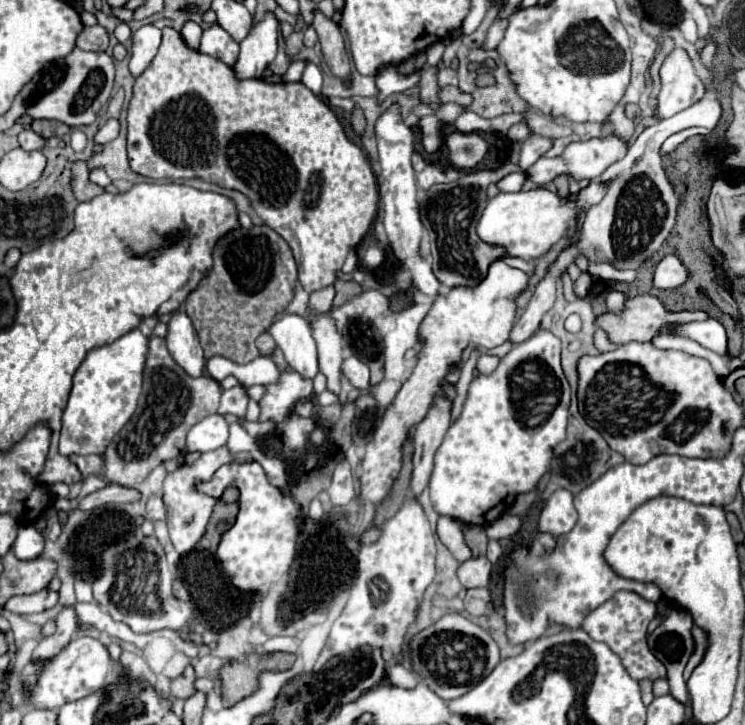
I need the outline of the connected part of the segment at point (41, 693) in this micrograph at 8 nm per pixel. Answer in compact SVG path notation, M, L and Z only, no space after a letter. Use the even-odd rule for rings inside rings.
M90 636L74 638L48 666L44 668L44 674L38 678L38 684L34 688L34 694L28 698L28 702L36 708L56 708L72 700L80 700L84 696L90 696L92 692L100 690L106 684L106 674L110 670L110 654L108 648Z

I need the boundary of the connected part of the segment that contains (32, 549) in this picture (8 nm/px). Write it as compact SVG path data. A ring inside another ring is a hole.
M26 522L18 530L18 538L14 542L14 552L18 560L34 560L44 546L44 540L36 532L34 522Z

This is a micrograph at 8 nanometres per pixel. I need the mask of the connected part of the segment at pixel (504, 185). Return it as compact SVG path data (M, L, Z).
M512 172L512 174L508 174L508 176L504 176L496 186L500 188L500 190L520 190L522 188L522 184L524 184L524 172Z

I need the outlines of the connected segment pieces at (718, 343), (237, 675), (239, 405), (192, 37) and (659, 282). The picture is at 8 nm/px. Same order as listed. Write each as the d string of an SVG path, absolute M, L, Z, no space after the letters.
M708 318L704 322L688 322L688 324L676 324L676 326L664 326L660 334L674 334L674 336L684 336L690 340L696 340L704 348L714 350L716 354L726 356L726 330L724 326Z
M272 654L268 656L248 656L246 662L230 662L222 668L222 698L224 706L230 708L238 704L238 700L244 700L246 696L254 694L258 690L258 676L264 670L288 670L292 668L296 656L294 654Z
M242 386L224 390L218 412L220 412L220 414L234 414L234 416L238 416L238 418L244 418L244 416L246 416L248 400L250 400L250 398L248 398L248 392L246 392L246 388L242 388Z
M186 22L180 34L182 34L184 42L186 42L190 48L194 48L194 50L198 48L198 44L200 44L200 34L202 34L202 28L200 28L196 22Z
M666 256L658 268L656 268L656 274L654 274L654 286L656 288L676 288L676 286L682 286L684 280L686 280L686 268L680 264L680 260L676 256Z

